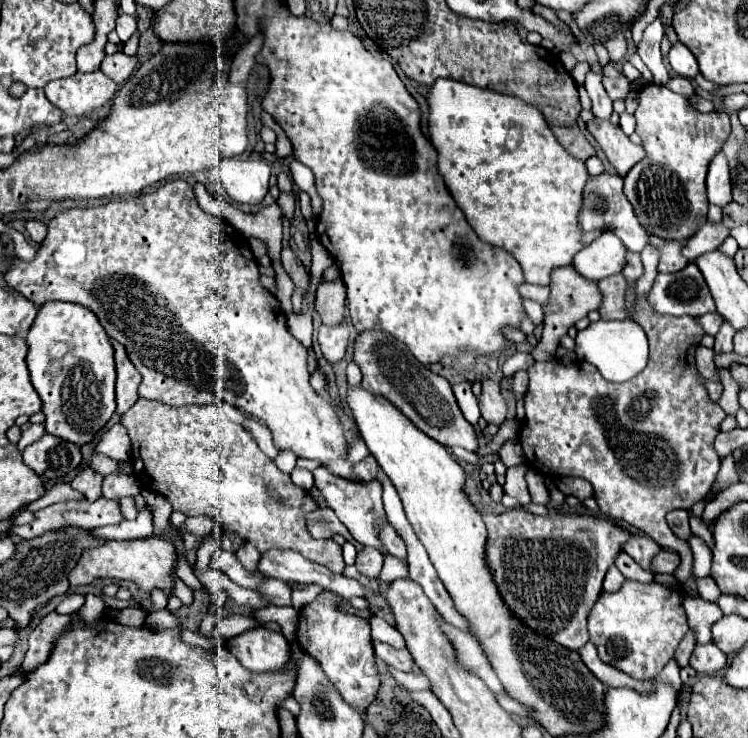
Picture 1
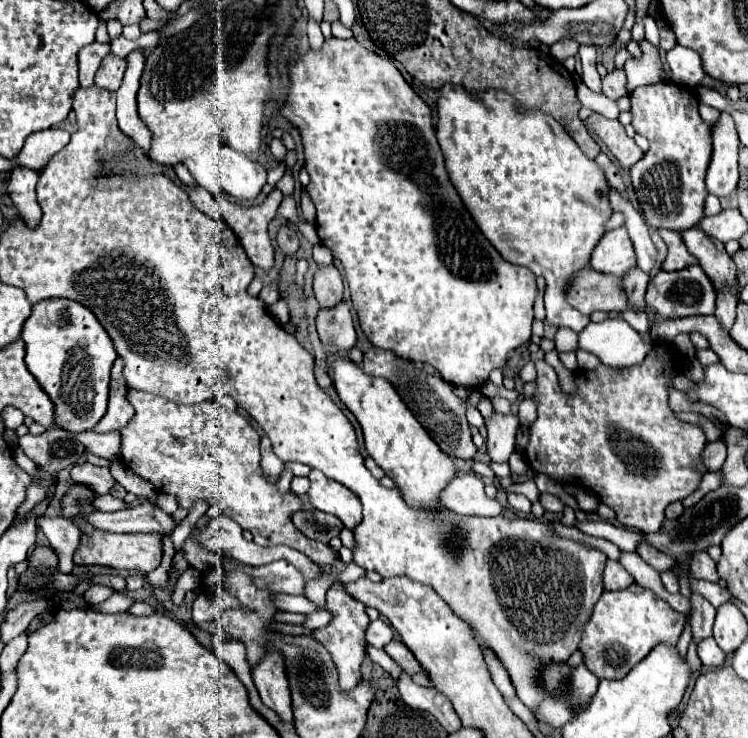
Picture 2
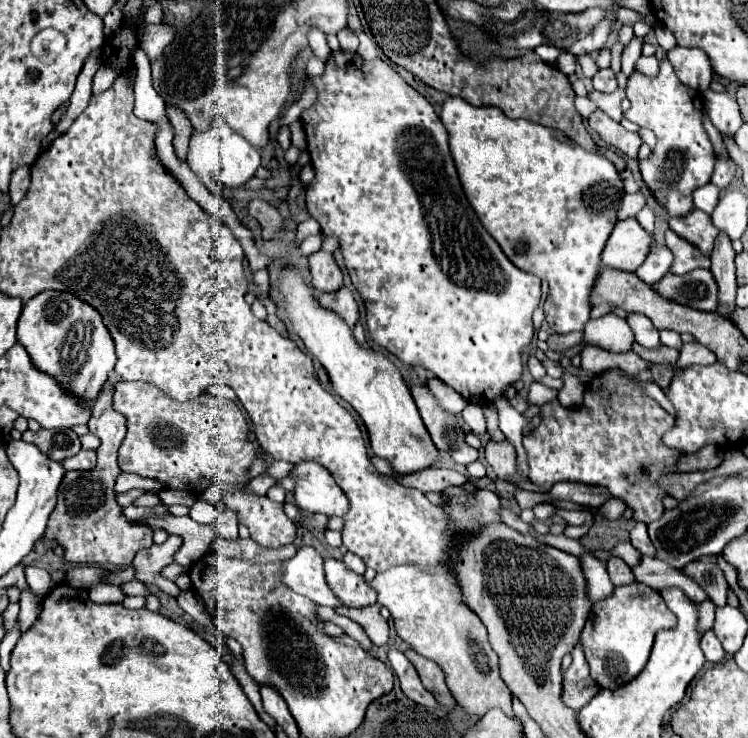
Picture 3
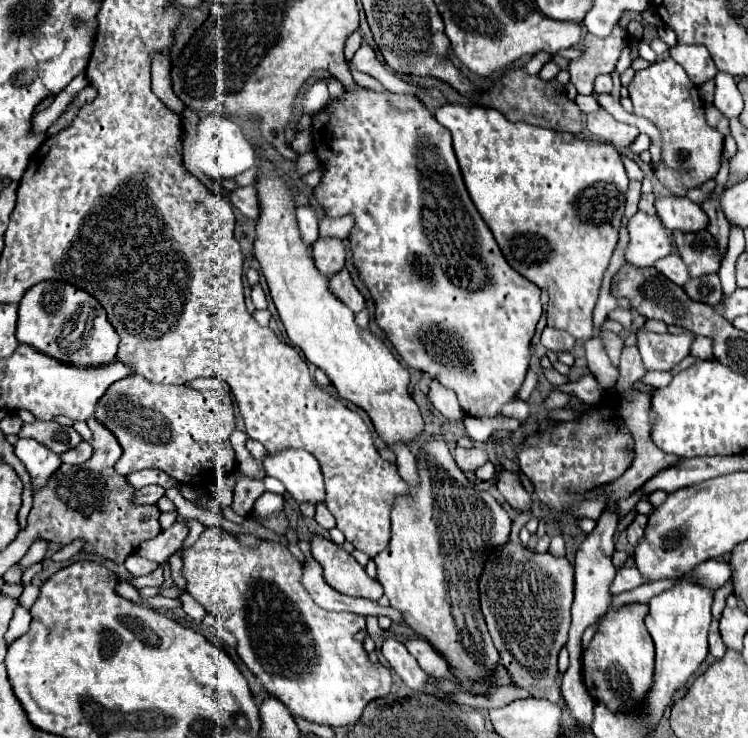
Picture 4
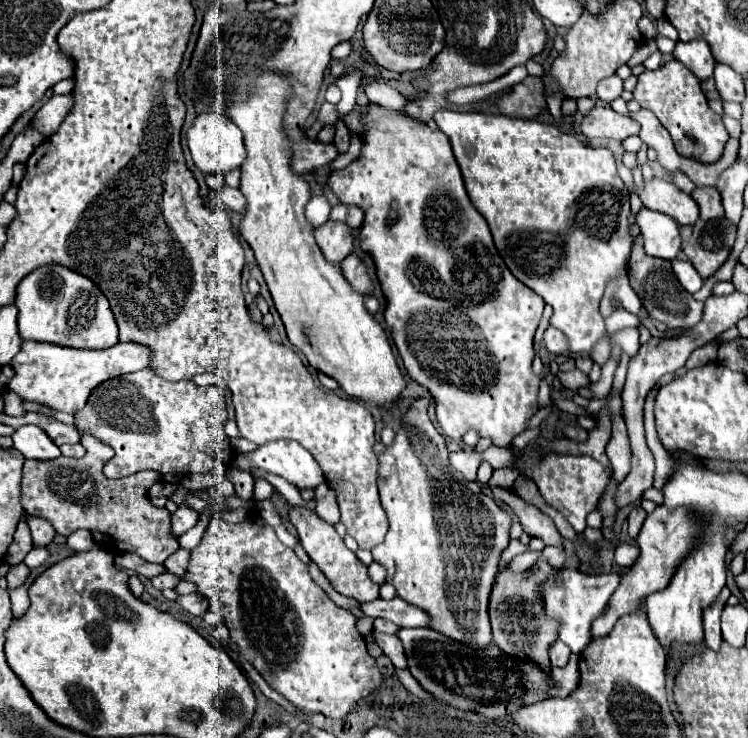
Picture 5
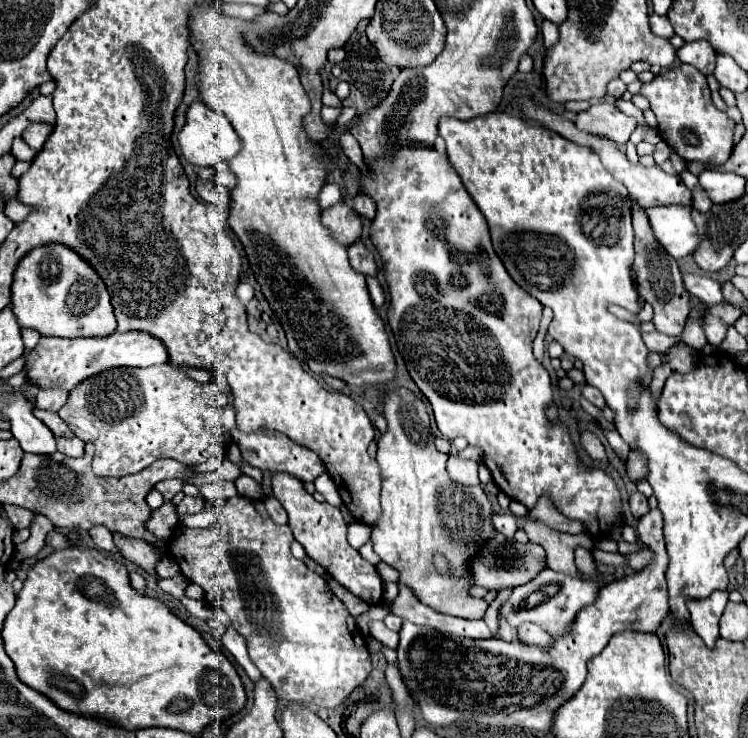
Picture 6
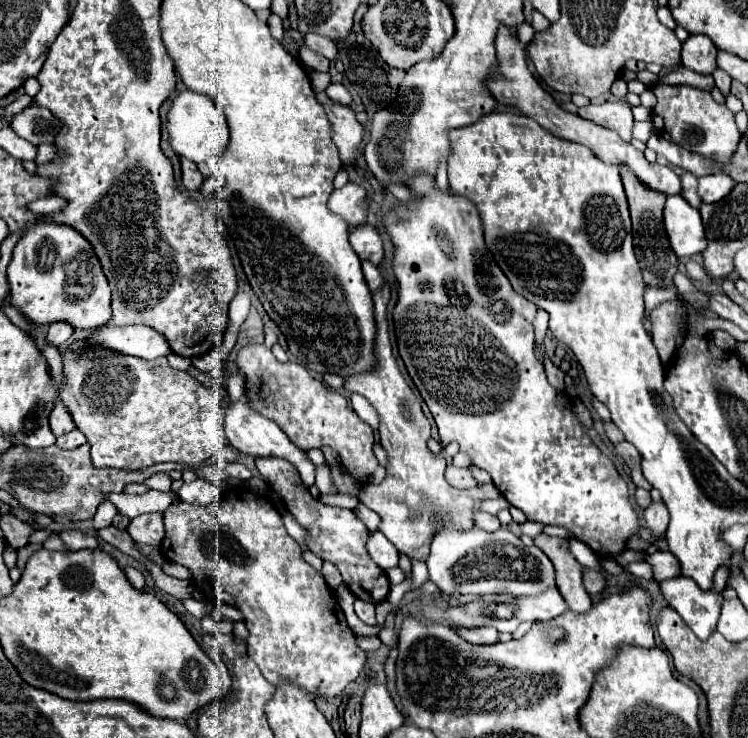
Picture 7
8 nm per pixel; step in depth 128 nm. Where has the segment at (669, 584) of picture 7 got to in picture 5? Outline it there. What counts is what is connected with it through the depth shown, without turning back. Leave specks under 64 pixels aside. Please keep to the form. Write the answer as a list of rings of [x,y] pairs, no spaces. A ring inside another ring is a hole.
[[[724,586],[722,594],[718,596],[718,600],[714,602],[714,606],[710,606],[706,612],[704,612],[704,642],[710,650],[720,650],[720,644],[722,644],[722,634],[720,634],[720,614],[722,614],[722,608],[726,604],[730,596],[730,590]]]

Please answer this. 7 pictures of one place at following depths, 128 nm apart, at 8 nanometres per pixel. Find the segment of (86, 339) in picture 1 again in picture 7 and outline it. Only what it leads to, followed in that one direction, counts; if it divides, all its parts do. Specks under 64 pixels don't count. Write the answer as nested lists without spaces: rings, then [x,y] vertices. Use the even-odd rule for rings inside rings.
[[[42,220],[32,224],[14,248],[8,282],[10,304],[34,324],[48,326],[52,322],[66,322],[74,330],[90,330],[108,324],[112,318],[110,286],[100,262],[92,246],[68,226]]]

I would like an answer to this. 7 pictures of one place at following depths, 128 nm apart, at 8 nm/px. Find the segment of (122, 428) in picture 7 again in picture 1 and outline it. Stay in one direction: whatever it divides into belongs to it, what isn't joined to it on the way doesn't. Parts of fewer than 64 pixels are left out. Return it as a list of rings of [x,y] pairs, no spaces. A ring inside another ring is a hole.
[[[140,398],[122,418],[122,424],[128,428],[128,436],[132,440],[132,468],[134,468],[134,474],[140,478],[142,482],[142,488],[148,488],[156,494],[162,494],[166,496],[170,502],[172,502],[172,508],[186,514],[186,516],[210,516],[216,524],[220,524],[220,530],[222,532],[232,532],[236,536],[240,536],[244,542],[250,542],[258,548],[258,552],[266,552],[270,548],[286,548],[286,550],[296,550],[300,552],[304,558],[316,562],[316,564],[322,564],[326,568],[330,568],[332,572],[336,574],[342,574],[344,570],[344,560],[342,560],[342,550],[340,546],[334,542],[334,540],[316,540],[310,536],[308,528],[306,528],[306,514],[316,510],[318,504],[316,500],[310,496],[310,492],[294,486],[294,482],[290,480],[288,474],[280,472],[274,464],[274,460],[270,460],[268,456],[264,456],[264,452],[260,452],[260,448],[256,448],[256,442],[252,442],[252,436],[248,436],[248,432],[244,432],[244,428],[240,428],[238,424],[226,420],[224,412],[220,406],[216,404],[204,404],[204,406],[182,406],[182,408],[174,408],[174,406],[166,406],[166,404],[160,404],[160,402],[152,402],[152,400],[144,400]]]

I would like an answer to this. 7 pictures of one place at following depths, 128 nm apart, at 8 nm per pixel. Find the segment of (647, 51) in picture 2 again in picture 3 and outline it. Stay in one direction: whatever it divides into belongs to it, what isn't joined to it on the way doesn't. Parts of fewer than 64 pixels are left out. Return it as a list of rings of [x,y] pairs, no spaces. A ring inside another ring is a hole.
[[[642,56],[642,58],[638,58],[638,62],[636,62],[636,66],[634,66],[634,72],[640,72],[640,74],[644,74],[644,76],[656,76],[658,74],[658,60],[656,60],[656,56]],[[617,88],[616,92],[612,92],[612,94],[604,94],[604,92],[592,90],[592,92],[588,92],[588,98],[590,98],[602,112],[606,112],[612,120],[620,122],[620,118],[622,118],[620,102],[626,98],[625,90]]]

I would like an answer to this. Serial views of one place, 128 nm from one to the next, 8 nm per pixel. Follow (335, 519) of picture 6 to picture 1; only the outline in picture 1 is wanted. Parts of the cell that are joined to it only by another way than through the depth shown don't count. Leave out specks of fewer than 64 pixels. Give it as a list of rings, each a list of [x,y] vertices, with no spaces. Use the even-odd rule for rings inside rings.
[[[326,590],[318,594],[314,602],[304,606],[298,616],[296,642],[306,654],[310,654],[320,664],[328,680],[340,692],[342,700],[346,704],[352,704],[352,708],[358,710],[360,714],[364,714],[366,708],[374,702],[380,686],[380,676],[370,638],[370,624],[360,616],[340,612],[336,602],[338,602],[336,594],[330,594]]]

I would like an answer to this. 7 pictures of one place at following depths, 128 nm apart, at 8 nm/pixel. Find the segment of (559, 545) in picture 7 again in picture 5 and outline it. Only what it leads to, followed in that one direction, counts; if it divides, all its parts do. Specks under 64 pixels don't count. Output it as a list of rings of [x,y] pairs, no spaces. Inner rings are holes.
[[[493,487],[491,488],[494,498],[501,500],[512,508],[512,512],[518,516],[520,524],[524,526],[524,532],[530,536],[538,536],[544,540],[546,546],[558,546],[562,544],[562,536],[558,534],[554,522],[542,514],[536,506],[524,502],[512,488]]]

